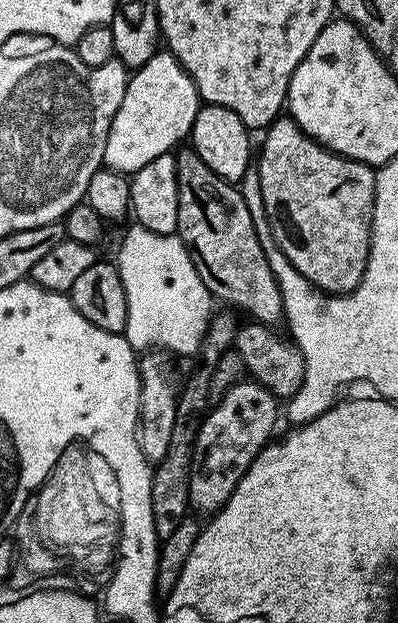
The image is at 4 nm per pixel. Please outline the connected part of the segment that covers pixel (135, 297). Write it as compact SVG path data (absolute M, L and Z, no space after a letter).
M139 224L124 234L114 265L126 288L126 339L137 352L163 348L173 355L199 355L200 345L208 331L208 290L201 285L186 244L177 233L159 234Z

